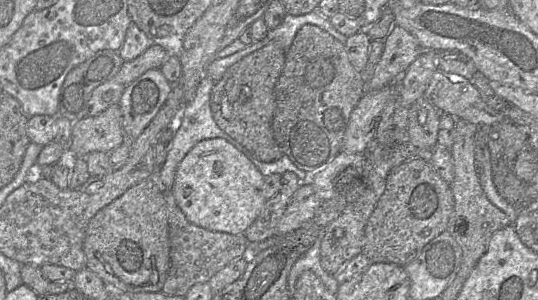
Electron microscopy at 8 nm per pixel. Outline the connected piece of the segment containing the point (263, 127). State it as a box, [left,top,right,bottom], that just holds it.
[210,41,286,163]

